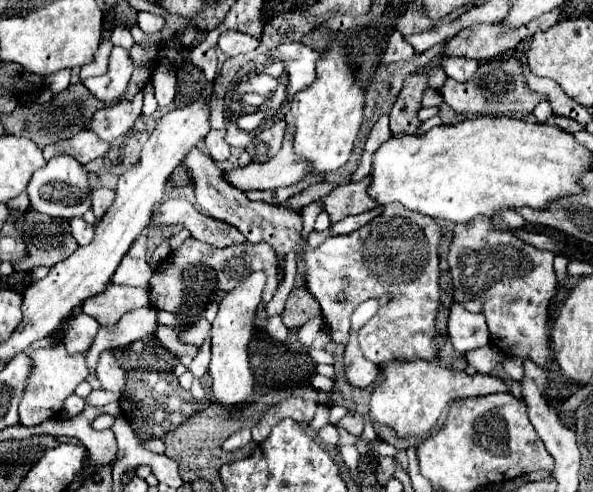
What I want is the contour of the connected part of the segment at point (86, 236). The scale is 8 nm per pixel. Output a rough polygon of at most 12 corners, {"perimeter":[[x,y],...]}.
{"perimeter":[[81,217],[71,219],[71,231],[79,245],[89,245],[95,227]]}

